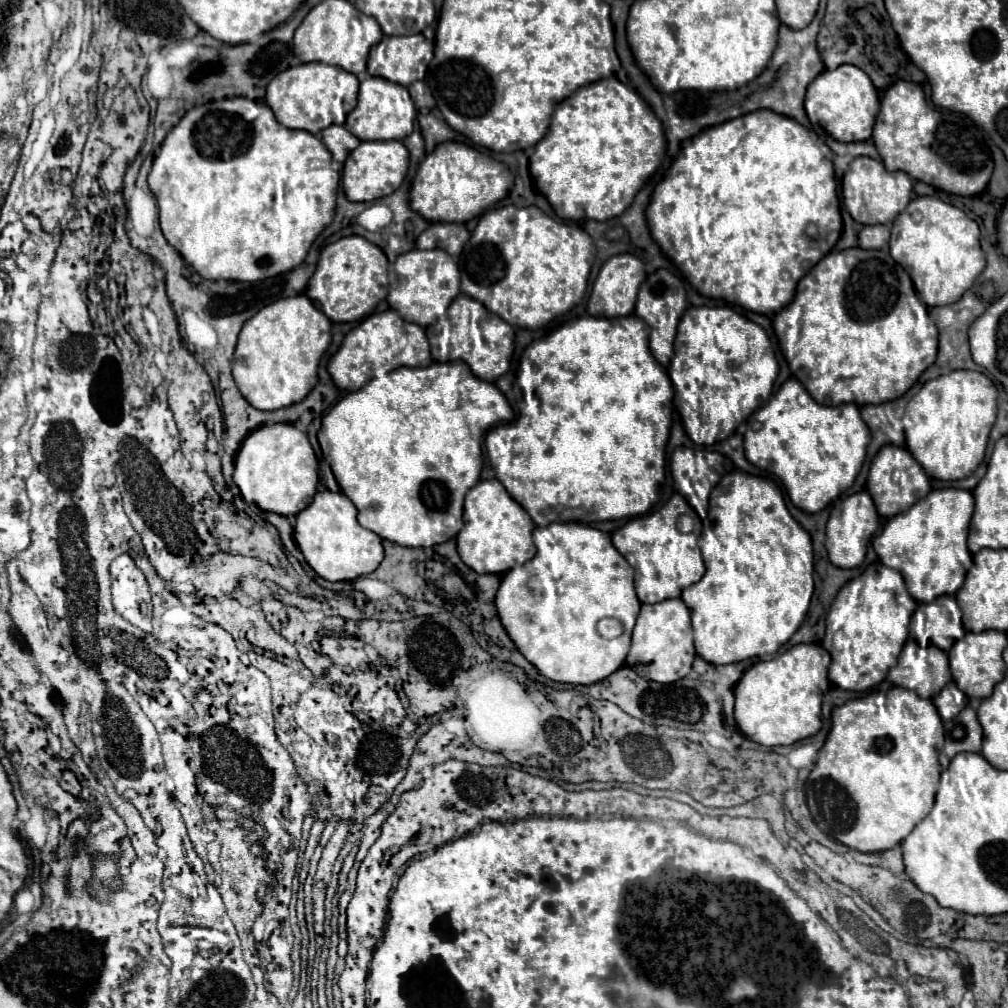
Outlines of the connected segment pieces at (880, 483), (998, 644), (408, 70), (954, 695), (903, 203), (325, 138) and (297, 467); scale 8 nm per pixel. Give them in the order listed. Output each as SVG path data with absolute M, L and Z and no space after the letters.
M883 445L871 463L867 491L871 493L879 515L893 517L895 513L907 511L915 501L919 501L919 497L925 497L931 491L931 485L923 467L911 457L911 453L905 447Z
M983 631L967 633L963 639L955 641L949 651L949 666L953 681L969 699L985 699L991 695L993 687L1003 679L1007 667L1003 661L1003 651L1007 647L1007 635L1003 631Z
M423 34L407 35L407 37L383 37L377 45L371 47L369 61L367 61L367 73L373 77L383 77L397 85L411 85L415 81L423 80L427 73L427 65L434 56L434 44L425 39Z
M947 685L947 687L943 687L943 691L937 697L933 697L933 703L935 703L941 719L947 721L947 719L955 717L955 713L959 713L959 709L963 709L963 705L967 703L967 697L959 689Z
M857 157L849 165L847 173L843 175L841 191L843 191L843 205L857 223L863 223L863 225L875 225L875 223L889 225L911 201L913 183L911 183L911 177L903 171L893 171L891 173L877 159Z
M331 125L321 131L321 141L331 151L333 159L343 163L347 155L361 143L351 131L347 131L343 125Z
M291 423L263 425L251 431L237 453L233 483L247 503L255 503L263 511L297 515L317 491L317 457L307 435Z

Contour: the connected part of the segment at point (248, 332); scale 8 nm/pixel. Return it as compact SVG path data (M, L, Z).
M307 295L273 301L255 313L241 329L233 353L233 373L239 391L255 409L273 411L301 401L317 381L319 359L331 343L331 321Z

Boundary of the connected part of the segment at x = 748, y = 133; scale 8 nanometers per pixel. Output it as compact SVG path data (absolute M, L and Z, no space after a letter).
M759 109L759 111L747 113L743 117L725 121L721 125L709 127L709 129L701 131L699 135L695 135L693 139L683 143L683 147L681 147L677 159L673 161L667 177L655 187L653 197L651 197L646 210L651 237L661 247L661 251L679 267L679 271L691 283L691 287L695 287L703 297L723 299L731 305L737 305L737 307L743 307L743 309L771 317L791 303L791 299L795 295L797 281L806 274L803 265L809 265L807 263L815 265L823 255L827 255L833 249L833 245L837 243L837 239L841 235L843 221L841 221L841 213L839 213L837 183L835 183L831 157L833 157L831 149L814 131L805 129L795 119L783 117L783 115L773 113L769 109Z

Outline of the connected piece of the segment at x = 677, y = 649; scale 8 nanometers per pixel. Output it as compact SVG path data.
M667 599L655 605L641 605L641 613L631 635L631 651L627 655L627 665L647 681L673 683L683 679L691 671L693 659L695 647L687 605L681 599Z

